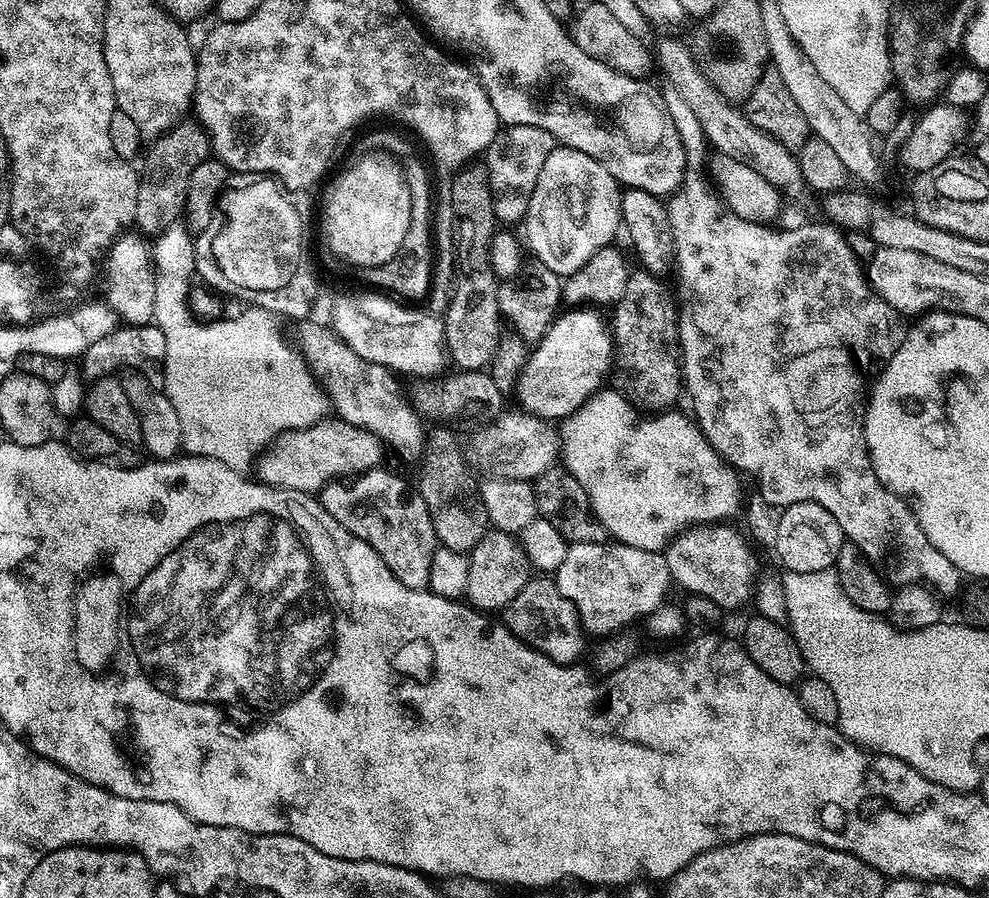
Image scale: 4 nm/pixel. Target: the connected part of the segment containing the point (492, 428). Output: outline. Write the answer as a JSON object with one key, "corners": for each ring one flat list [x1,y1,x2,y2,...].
{"corners":[[505,410,498,419,485,425,476,436,475,463,485,468,488,476,502,476,511,480,535,481,561,459,560,433,557,425,523,410]]}

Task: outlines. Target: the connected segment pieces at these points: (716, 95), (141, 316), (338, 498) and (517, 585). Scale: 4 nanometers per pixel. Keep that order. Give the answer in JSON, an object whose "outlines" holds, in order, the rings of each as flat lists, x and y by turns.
{"outlines":[[[664,44,658,52,658,64,665,68,667,83,672,84,686,98,690,110,694,110,702,128,706,130,708,143,713,149,720,151,723,158,737,159,738,162,756,170,762,178,766,178,783,196,785,201,804,200,810,196,808,184,804,181,799,159,794,155,793,149,782,146,770,134,758,130,754,122,744,115,743,111,733,101,727,100,713,84,708,81,703,67,692,57,690,49,682,44]],[[125,231,113,240,102,260,103,299,115,309,117,317,131,327,147,327,156,305,156,270,152,262,152,244,143,239,147,240,135,231]],[[377,466,353,475,330,481,318,493,320,505,352,536,362,538,386,562,386,566,402,582,402,586,424,588,428,582,430,558,438,541,430,510,422,502,419,491,400,476]],[[490,528,484,532,467,557,467,603,488,614,492,613,492,610,503,611,503,608,521,592,522,586,528,583,532,574,531,564,519,539,513,533,500,529]]]}

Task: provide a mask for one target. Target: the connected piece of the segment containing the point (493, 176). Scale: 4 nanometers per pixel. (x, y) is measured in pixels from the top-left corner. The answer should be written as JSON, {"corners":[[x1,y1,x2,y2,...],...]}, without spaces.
{"corners":[[509,124,497,131,482,160,488,166,492,195,496,197,496,218,501,225,514,226,510,224,519,225,523,221,530,194,534,194,534,186,538,182,538,174,557,146,558,141,546,134,546,130,538,130,538,126]]}

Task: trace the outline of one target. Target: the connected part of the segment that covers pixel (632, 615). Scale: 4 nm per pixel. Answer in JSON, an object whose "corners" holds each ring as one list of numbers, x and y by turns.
{"corners":[[619,542,607,544,574,544,569,547,566,558,554,573,556,588,571,604,576,605,580,616,580,627,589,637,603,638,612,633,635,625,636,619,647,618,655,608,665,603,664,595,668,587,673,587,674,581,666,566,664,552,638,550,634,546,626,546]]}

